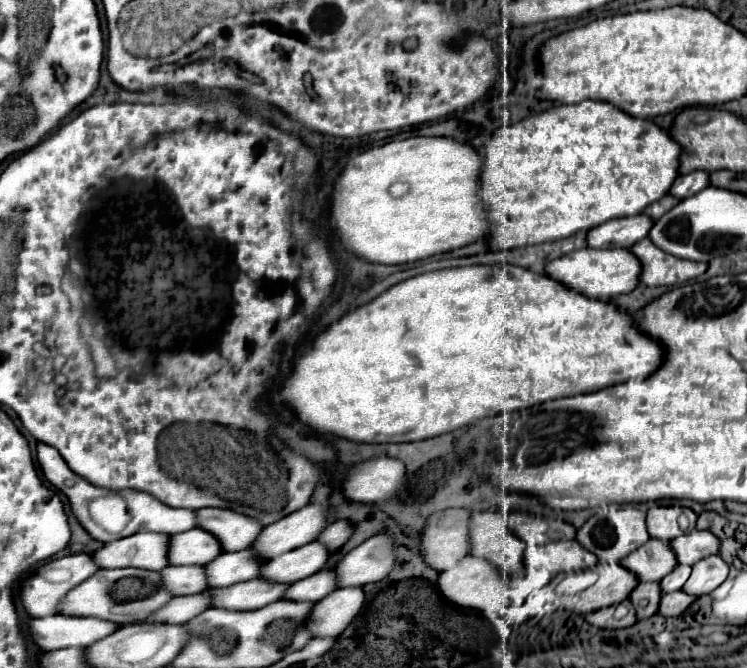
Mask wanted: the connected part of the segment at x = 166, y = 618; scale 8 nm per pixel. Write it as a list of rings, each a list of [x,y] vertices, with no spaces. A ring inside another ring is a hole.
[[[202,590],[198,594],[190,594],[190,596],[176,596],[174,602],[170,602],[170,606],[166,606],[166,610],[158,610],[158,614],[154,614],[154,618],[148,618],[148,622],[170,622],[170,624],[184,624],[188,620],[192,620],[194,616],[202,614],[204,610],[212,608],[212,592],[210,590]]]

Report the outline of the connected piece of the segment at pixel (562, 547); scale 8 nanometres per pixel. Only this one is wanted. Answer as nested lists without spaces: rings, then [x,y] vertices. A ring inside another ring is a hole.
[[[566,540],[566,542],[550,542],[544,546],[548,552],[548,562],[554,566],[556,572],[562,570],[584,570],[592,568],[598,558],[590,554],[578,540]]]

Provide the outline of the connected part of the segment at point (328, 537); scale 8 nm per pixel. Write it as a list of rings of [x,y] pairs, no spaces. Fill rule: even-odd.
[[[336,520],[318,536],[318,540],[326,542],[326,546],[330,546],[332,550],[338,550],[340,546],[344,546],[344,542],[348,542],[352,534],[354,534],[354,526],[350,520]]]

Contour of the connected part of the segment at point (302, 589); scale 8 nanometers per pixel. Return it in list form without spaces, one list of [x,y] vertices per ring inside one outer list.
[[[324,568],[324,570],[316,572],[314,576],[308,576],[304,580],[294,582],[284,598],[298,598],[298,600],[318,602],[318,600],[326,598],[326,594],[334,592],[336,588],[338,588],[338,576],[334,574],[334,570]]]

